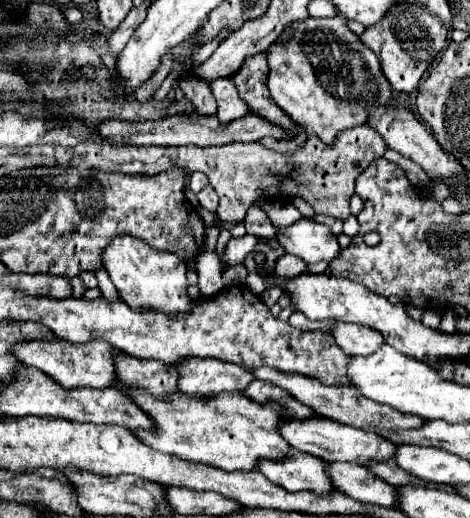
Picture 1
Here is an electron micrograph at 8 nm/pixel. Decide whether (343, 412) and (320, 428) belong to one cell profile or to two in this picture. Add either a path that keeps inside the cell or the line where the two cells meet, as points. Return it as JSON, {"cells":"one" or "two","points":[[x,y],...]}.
{"cells":"two","points":[[316,414],[339,423],[344,423],[345,425],[364,429],[365,431],[374,431]]}

